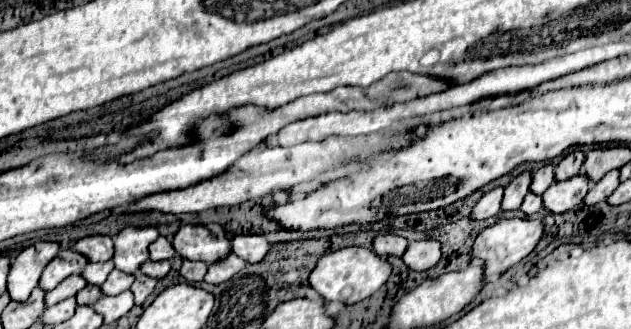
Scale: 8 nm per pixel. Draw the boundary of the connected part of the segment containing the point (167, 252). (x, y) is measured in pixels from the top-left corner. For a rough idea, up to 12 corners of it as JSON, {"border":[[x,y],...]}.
{"border":[[166,237],[150,245],[150,259],[174,257],[174,247]]}

